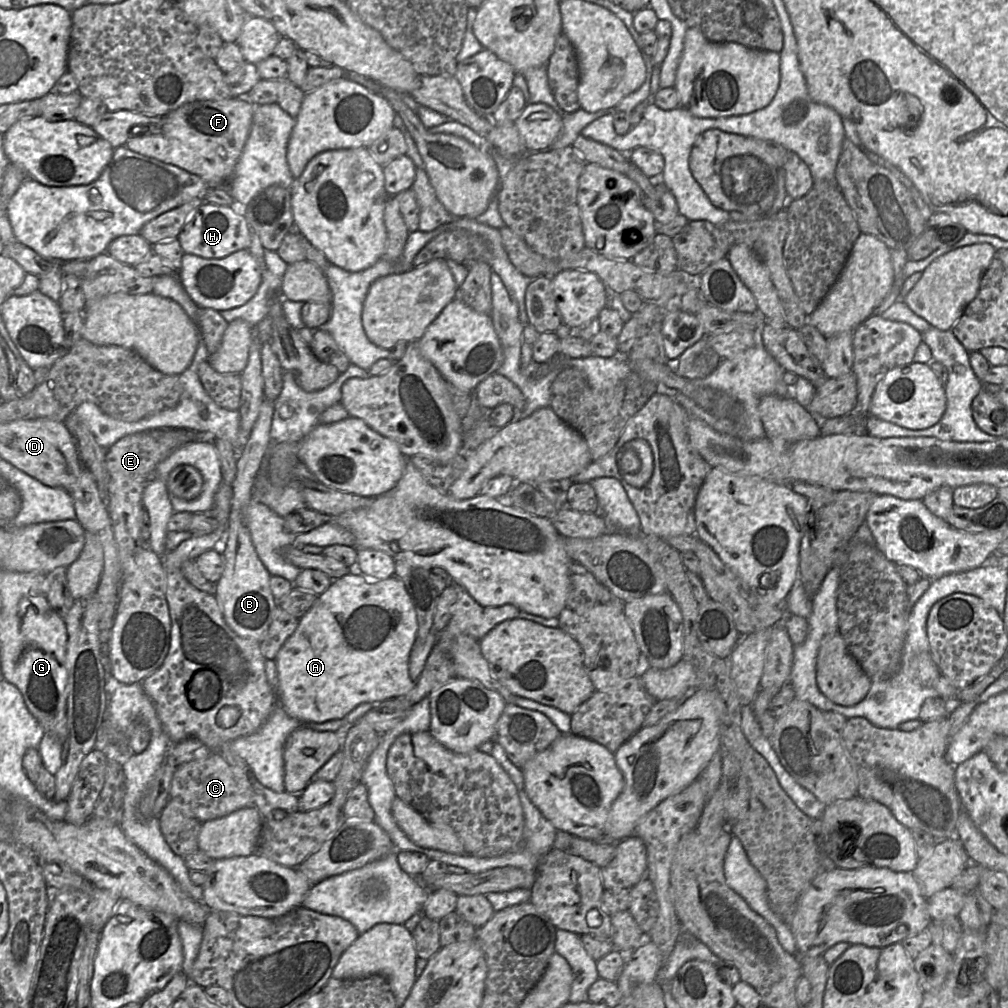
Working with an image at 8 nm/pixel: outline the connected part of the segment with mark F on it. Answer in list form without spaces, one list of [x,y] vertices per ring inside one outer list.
[[[238,97],[190,102],[162,117],[158,132],[132,136],[124,145],[134,152],[196,174],[210,187],[220,187],[229,181],[241,156],[251,129],[254,107]]]

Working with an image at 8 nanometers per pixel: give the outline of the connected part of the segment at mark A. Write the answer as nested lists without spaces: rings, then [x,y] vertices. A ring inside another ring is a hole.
[[[353,570],[341,578],[333,580],[329,588],[317,595],[315,603],[299,619],[296,630],[285,641],[274,659],[279,681],[278,701],[290,717],[300,721],[322,723],[342,719],[362,703],[381,703],[385,700],[406,695],[414,687],[414,682],[409,676],[409,661],[411,650],[416,642],[417,629],[418,623],[415,607],[405,589],[404,583],[396,575],[384,580],[371,580],[358,571]]]

